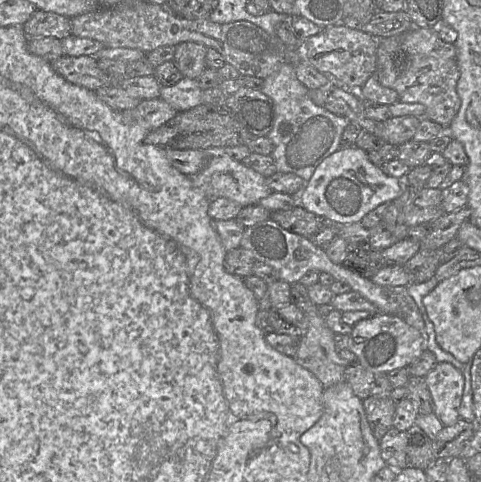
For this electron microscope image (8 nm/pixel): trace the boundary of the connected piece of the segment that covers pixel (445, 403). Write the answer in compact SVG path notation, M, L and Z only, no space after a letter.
M447 362L437 363L425 376L425 379L433 399L434 414L444 427L455 424L460 419L459 408L465 385L465 379L462 371Z

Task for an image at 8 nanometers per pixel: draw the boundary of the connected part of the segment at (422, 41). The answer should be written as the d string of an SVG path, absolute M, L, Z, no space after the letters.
M411 28L404 33L378 39L376 75L382 86L398 93L400 102L423 104L426 108L424 118L443 127L450 127L460 109L456 47L443 41L431 28Z

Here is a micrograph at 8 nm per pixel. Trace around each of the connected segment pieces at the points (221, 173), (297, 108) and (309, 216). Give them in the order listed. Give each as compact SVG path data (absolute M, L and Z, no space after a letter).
M227 155L210 158L206 166L191 179L193 185L210 201L227 198L239 203L242 207L259 204L260 200L273 193L266 183L266 177Z
M283 63L277 71L266 77L261 85L261 91L269 96L275 105L275 121L267 137L274 144L271 156L275 162L277 172L292 173L305 182L309 182L318 165L326 157L341 148L341 136L345 128L350 124L350 120L316 105L309 97L309 89L297 78L295 66L289 63Z
M300 204L289 210L272 212L270 219L287 231L308 239L315 236L327 224L330 224L324 218L306 210Z

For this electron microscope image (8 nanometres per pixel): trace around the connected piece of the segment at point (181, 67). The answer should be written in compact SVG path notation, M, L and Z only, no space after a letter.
M182 42L175 46L173 62L183 77L197 79L207 68L207 47L196 42Z

